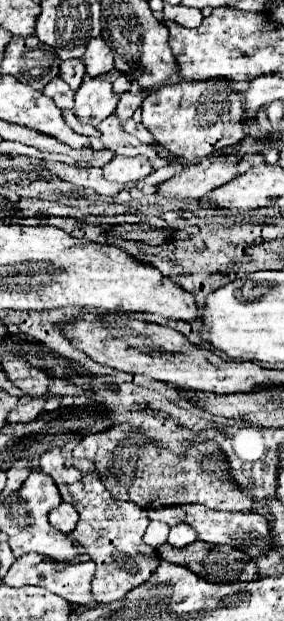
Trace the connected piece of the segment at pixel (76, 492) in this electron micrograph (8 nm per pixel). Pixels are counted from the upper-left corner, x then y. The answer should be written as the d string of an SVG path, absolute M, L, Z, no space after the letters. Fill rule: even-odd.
M58 449L46 451L40 457L40 467L56 481L62 499L74 505L80 515L72 537L74 543L84 547L84 553L96 563L96 573L92 579L92 593L96 601L112 603L116 599L122 599L140 583L148 581L148 577L156 571L160 559L158 553L142 541L148 525L148 521L142 519L142 515L146 515L146 509L138 507L136 503L114 501L94 471L80 471L74 467L66 469L64 459L58 457Z

